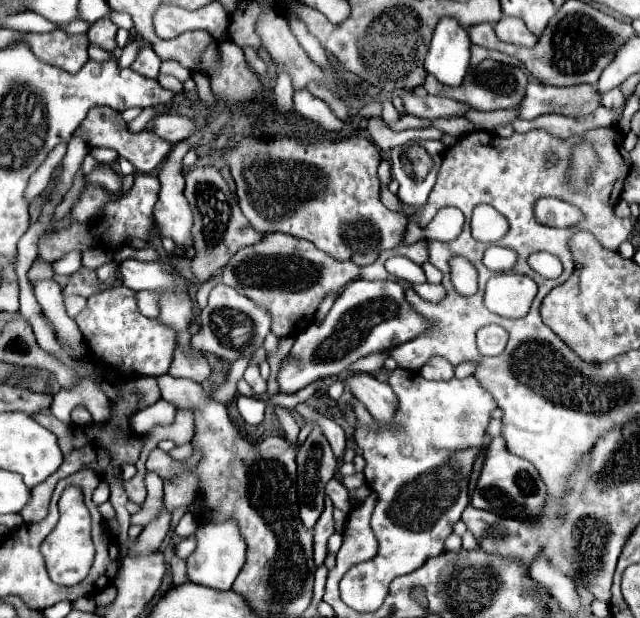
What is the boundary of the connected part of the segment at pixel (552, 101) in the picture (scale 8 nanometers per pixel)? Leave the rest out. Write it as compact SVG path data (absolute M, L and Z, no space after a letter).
M529 83L527 93L515 111L519 119L535 119L543 113L587 115L597 105L601 105L601 97L595 87L551 87Z

